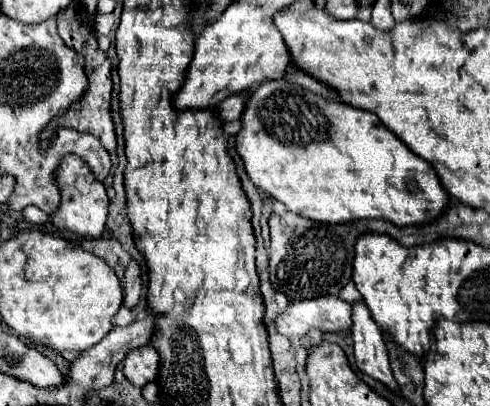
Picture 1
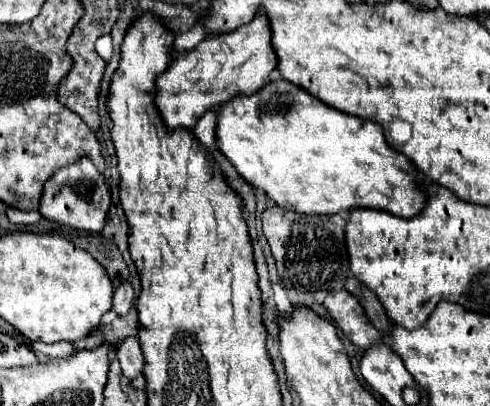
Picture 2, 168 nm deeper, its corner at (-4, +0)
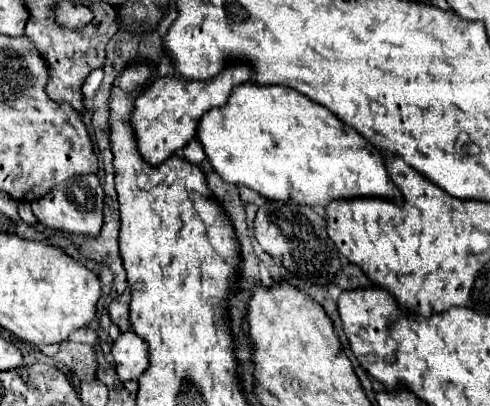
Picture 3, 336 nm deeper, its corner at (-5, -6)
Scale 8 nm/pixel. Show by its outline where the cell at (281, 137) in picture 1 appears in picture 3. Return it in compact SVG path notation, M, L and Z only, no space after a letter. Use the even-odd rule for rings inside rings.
M254 82L236 86L224 106L212 108L200 118L198 138L222 180L236 186L248 186L274 202L326 208L332 200L382 198L392 200L394 204L404 204L402 192L388 176L384 154L368 144L368 140L364 140L352 126L346 126L332 116L328 108L300 96L300 92L292 88L268 88Z

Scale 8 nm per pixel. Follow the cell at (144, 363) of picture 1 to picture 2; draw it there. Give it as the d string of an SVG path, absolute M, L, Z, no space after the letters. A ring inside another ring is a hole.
M129 336L117 346L117 358L121 362L121 370L125 378L133 380L141 376L145 360L143 360L143 352L141 352L141 344L137 336Z

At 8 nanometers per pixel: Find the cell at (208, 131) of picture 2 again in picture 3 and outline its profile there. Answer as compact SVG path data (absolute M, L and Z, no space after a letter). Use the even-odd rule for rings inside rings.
M197 137L192 138L186 145L186 148L182 150L182 156L186 160L190 160L192 164L200 164L206 156L204 156L204 148L200 146L200 140Z

